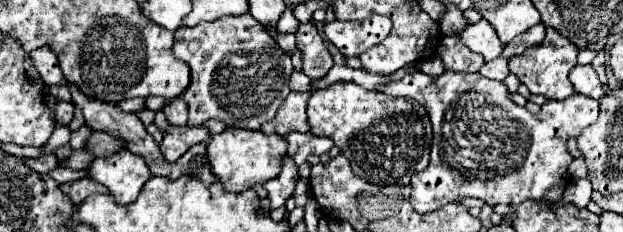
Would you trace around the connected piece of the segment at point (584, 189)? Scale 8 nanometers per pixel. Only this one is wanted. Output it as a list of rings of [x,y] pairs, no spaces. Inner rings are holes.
[[[587,178],[573,180],[573,182],[567,186],[561,202],[553,203],[552,208],[557,209],[559,206],[567,204],[567,202],[571,202],[571,204],[575,204],[575,206],[579,206],[579,208],[585,208],[585,206],[589,204],[589,200],[591,200],[591,192],[593,192],[593,188],[591,188],[591,182],[589,182]]]

